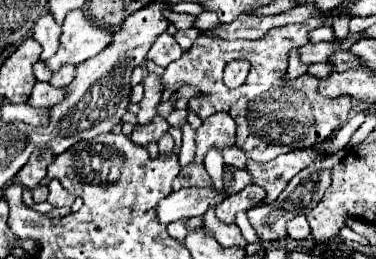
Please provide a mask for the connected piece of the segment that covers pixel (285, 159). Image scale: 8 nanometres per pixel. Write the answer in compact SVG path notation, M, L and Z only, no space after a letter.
M314 144L308 148L292 150L292 152L280 156L280 158L274 158L272 162L266 162L266 164L248 162L246 172L252 176L252 182L262 186L267 194L261 204L274 202L300 170L310 166L314 160L324 158L326 154L330 154L330 152L322 150L320 144Z

